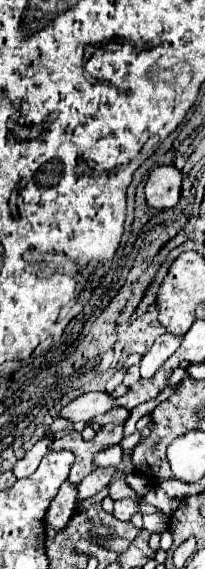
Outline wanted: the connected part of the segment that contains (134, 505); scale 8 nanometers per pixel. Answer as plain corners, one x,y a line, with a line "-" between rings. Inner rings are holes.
127,497
127,499
119,499
119,501
115,501
115,513
113,513
113,515
115,515
119,521
129,521
129,519
131,519
135,513
146,515
158,512
159,509
145,503
143,499
135,501
135,499

